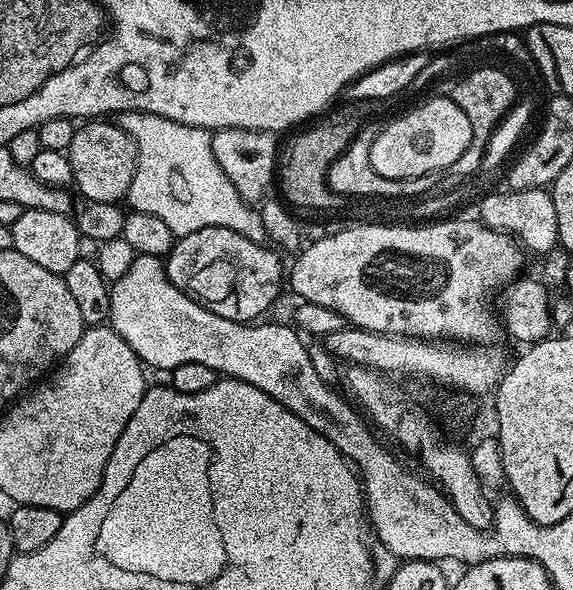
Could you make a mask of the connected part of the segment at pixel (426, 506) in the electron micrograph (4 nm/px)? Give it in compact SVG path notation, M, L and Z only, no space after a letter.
M133 255L130 270L126 270L122 278L113 281L110 287L112 290L108 315L110 327L120 335L122 342L126 342L126 346L130 346L130 350L134 350L141 364L149 369L161 368L164 374L171 373L173 368L182 366L186 362L198 362L202 366L210 366L210 370L214 370L221 377L241 380L250 386L258 386L258 390L270 394L270 398L277 400L286 410L302 418L302 422L306 422L310 430L322 434L322 438L331 442L342 453L345 460L354 465L362 481L366 516L370 521L371 531L375 537L377 534L380 538L379 545L388 552L393 552L401 561L461 560L461 565L471 566L504 556L498 552L498 544L490 540L490 536L498 536L498 534L490 534L488 531L479 532L474 530L474 526L466 526L458 510L454 510L447 496L431 479L425 478L419 471L416 473L404 468L402 461L395 460L388 453L387 446L380 444L381 437L373 431L369 421L343 395L340 397L320 377L320 372L316 369L307 346L304 345L305 337L291 323L288 323L289 325L264 324L265 322L239 324L230 318L222 318L222 314L214 314L214 310L206 310L206 306L202 306L197 300L178 290L178 286L174 286L174 282L168 280L165 261L158 256Z

